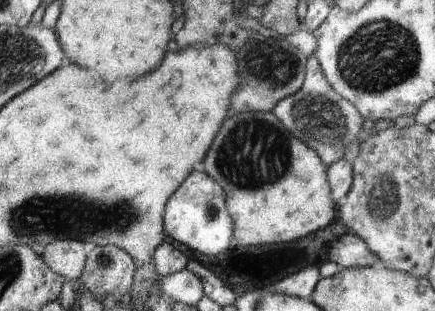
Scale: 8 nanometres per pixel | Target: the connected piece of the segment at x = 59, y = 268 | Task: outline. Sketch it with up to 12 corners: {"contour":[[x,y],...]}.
{"contour":[[54,240],[41,258],[54,273],[78,281],[86,243]]}

